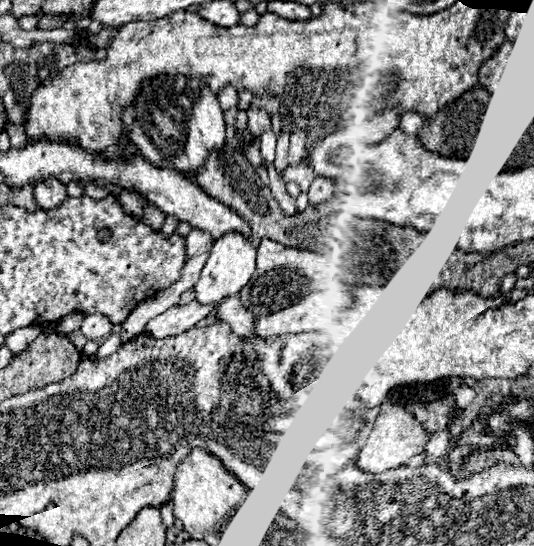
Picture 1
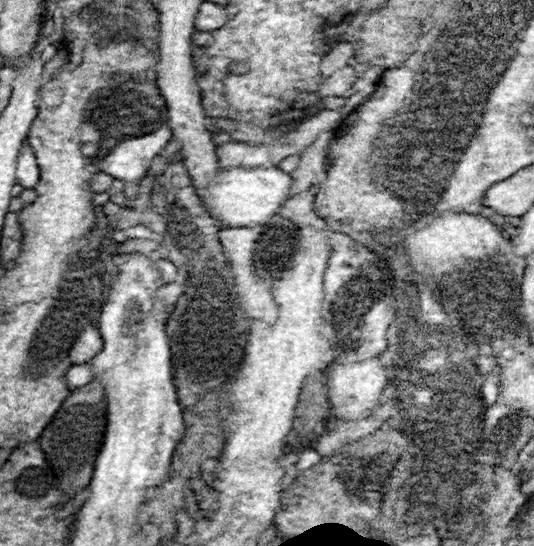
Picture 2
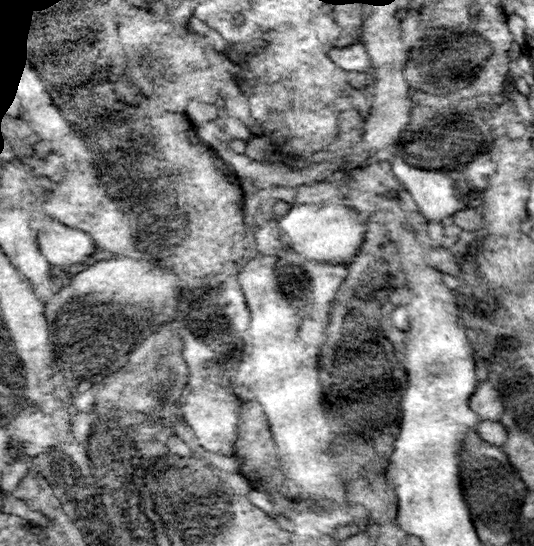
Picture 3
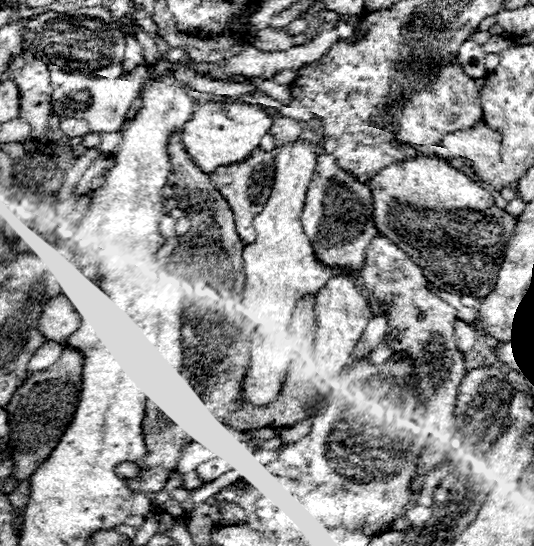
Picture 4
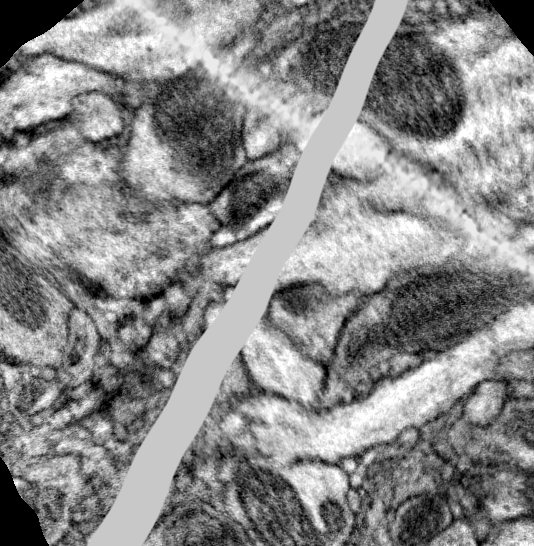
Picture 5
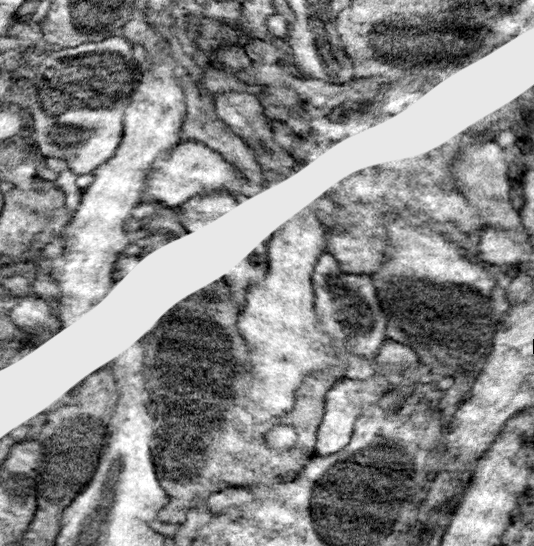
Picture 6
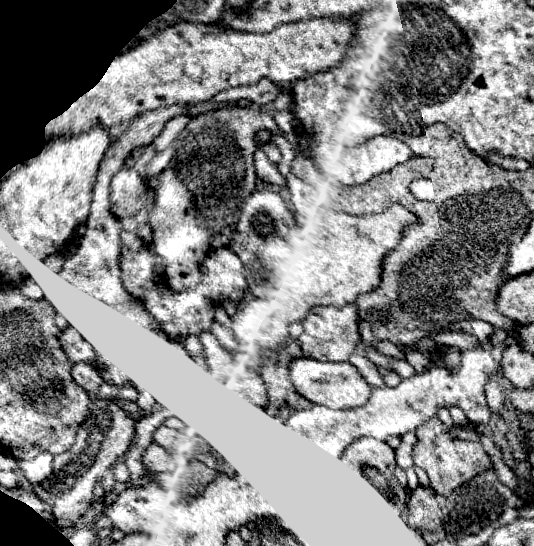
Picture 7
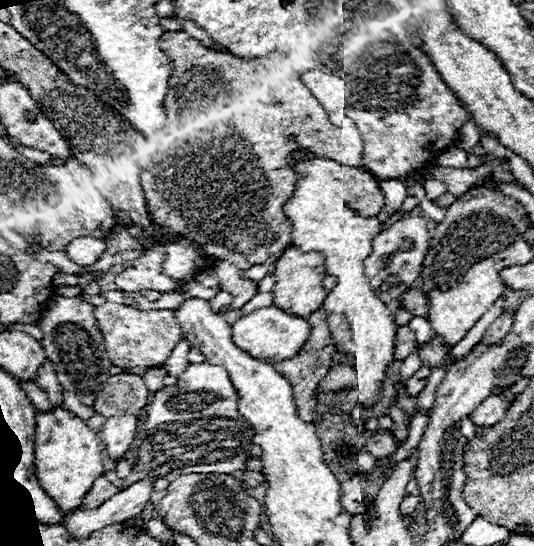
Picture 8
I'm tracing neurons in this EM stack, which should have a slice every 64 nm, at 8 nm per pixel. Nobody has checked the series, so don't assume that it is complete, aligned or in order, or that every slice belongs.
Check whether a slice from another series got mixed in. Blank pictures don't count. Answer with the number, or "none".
none

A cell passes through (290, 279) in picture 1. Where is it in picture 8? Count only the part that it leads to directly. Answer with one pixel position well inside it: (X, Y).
(299, 284)

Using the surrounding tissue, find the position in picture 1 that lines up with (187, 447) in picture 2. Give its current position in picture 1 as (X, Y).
(498, 260)

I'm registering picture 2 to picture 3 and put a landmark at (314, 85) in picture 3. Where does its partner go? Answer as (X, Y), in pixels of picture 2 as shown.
(251, 43)

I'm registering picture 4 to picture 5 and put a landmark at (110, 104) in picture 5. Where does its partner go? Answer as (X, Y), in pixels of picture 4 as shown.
(508, 178)

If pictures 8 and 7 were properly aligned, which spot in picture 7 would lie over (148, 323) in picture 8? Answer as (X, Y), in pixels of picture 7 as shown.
(441, 439)

